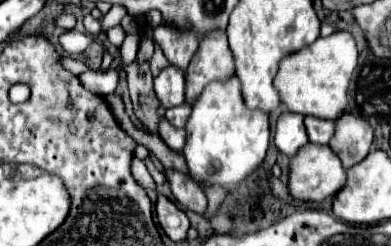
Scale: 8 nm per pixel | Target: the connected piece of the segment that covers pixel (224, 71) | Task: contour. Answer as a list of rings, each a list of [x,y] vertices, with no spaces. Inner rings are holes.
[[[226,33],[210,35],[210,39],[206,39],[206,43],[200,43],[194,59],[190,61],[190,65],[186,69],[186,101],[190,105],[194,105],[208,83],[212,83],[212,81],[222,83],[222,81],[228,81],[232,75],[234,75],[234,61],[232,61],[232,55],[228,49]]]

